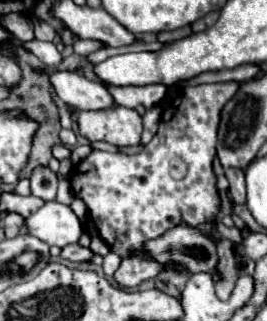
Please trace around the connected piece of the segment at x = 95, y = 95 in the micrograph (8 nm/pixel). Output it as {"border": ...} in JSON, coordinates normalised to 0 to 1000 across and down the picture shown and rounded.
{"border":[[[169,215],[131,221],[176,227],[184,259],[206,271],[221,308],[251,327],[288,333],[296,346],[401,340],[431,327],[423,302],[371,252],[341,252],[281,221],[169,221]]]}

